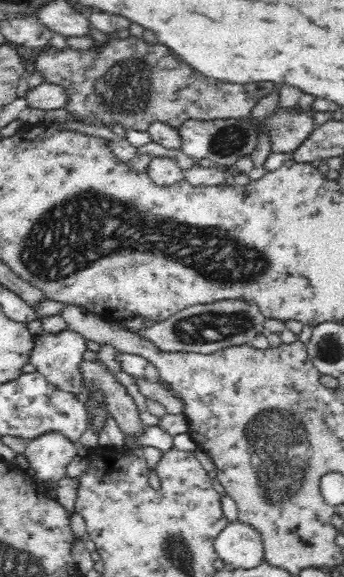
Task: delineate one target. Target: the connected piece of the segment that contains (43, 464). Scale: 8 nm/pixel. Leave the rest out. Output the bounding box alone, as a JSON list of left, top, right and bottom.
[24,430,77,481]

